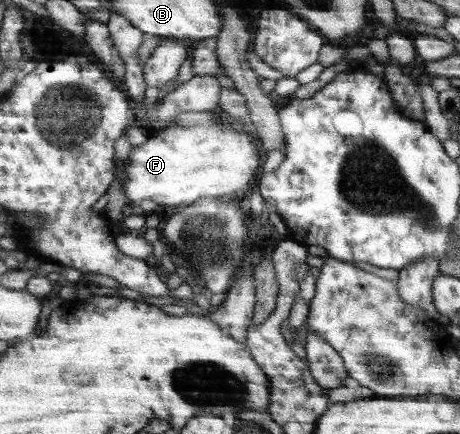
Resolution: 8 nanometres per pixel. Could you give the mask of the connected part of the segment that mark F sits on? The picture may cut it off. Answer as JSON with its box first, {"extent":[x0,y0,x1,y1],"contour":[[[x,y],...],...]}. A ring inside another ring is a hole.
{"extent":[117,122,260,206],"contour":[[[218,122],[214,127],[178,127],[167,126],[161,128],[157,136],[149,136],[148,140],[134,147],[134,152],[130,154],[128,162],[117,162],[118,166],[123,166],[126,173],[126,182],[124,182],[124,193],[128,203],[138,205],[142,200],[153,200],[162,206],[178,206],[178,204],[192,204],[198,199],[208,197],[240,197],[248,194],[248,187],[252,180],[260,177],[260,150],[256,148],[252,136],[244,131],[236,131],[229,126],[225,128],[226,122]]]}

